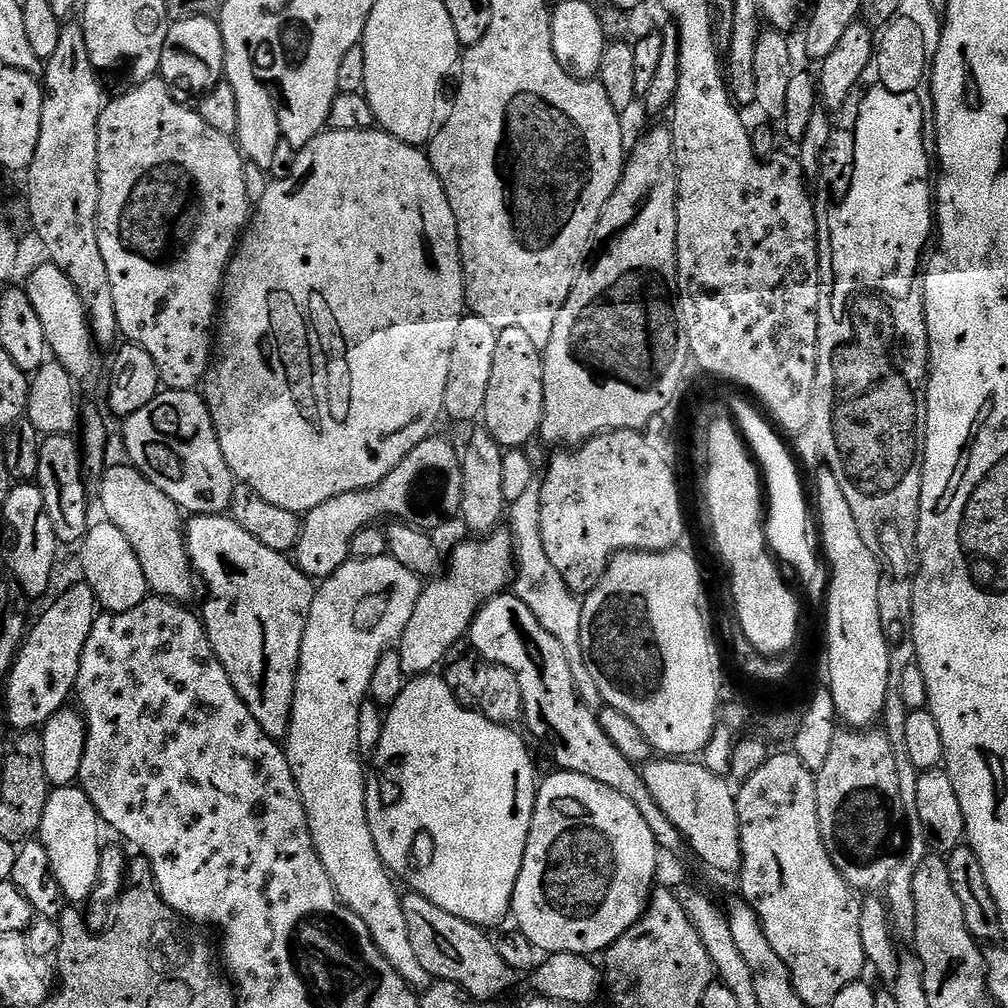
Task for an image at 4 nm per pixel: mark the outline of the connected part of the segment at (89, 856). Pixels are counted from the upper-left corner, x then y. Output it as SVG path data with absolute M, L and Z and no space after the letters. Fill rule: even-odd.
M69 786L49 791L38 839L50 854L54 876L58 878L64 899L69 905L80 906L91 901L92 891L100 883L100 828L100 815L83 788Z

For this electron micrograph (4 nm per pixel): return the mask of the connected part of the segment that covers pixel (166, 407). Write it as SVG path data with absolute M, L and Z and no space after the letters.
M192 390L161 391L123 424L124 448L131 467L137 468L185 513L219 516L231 509L238 484L222 454L216 426L203 395Z

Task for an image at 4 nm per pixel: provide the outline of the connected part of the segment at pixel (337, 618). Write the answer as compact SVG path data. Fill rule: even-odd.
M391 554L382 558L366 558L365 560L349 559L347 564L336 571L336 573L327 580L323 581L316 588L316 596L312 599L310 606L310 614L306 622L306 630L302 634L302 650L300 651L300 672L296 676L296 693L294 694L294 706L292 707L292 725L286 737L286 751L288 753L288 761L292 767L292 773L296 779L296 785L300 791L300 797L304 803L306 810L306 818L308 819L308 829L312 835L312 841L316 847L318 858L322 862L322 866L326 866L326 874L330 874L330 882L336 887L336 892L340 896L343 904L347 904L350 910L354 910L354 914L358 914L358 918L362 918L362 922L366 922L366 926L372 935L372 941L378 946L378 950L382 950L382 954L390 962L390 966L394 966L394 970L404 981L413 989L423 990L428 987L430 977L426 969L422 966L422 962L418 960L418 954L414 952L414 946L410 942L410 930L406 924L406 914L404 913L404 901L401 893L396 893L393 877L385 868L382 858L376 849L374 842L374 834L370 830L370 822L368 821L368 785L366 783L366 772L364 776L364 764L358 746L358 716L360 707L369 699L372 690L372 679L376 676L376 669L380 667L380 661L384 659L385 652L389 651L399 641L400 637L410 626L410 622L416 613L416 603L420 601L420 593L422 591L421 577L412 572L406 566L402 566L402 562L398 562Z

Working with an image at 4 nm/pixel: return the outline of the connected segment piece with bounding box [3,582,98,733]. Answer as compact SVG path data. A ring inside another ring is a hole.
M77 582L73 588L66 589L37 620L35 617L3 689L8 720L16 727L17 733L39 729L59 708L69 703L82 662L82 650L86 650L86 638L90 638L97 615L94 590L89 584Z

